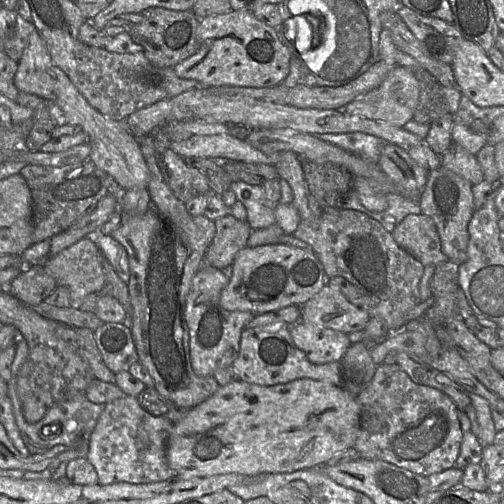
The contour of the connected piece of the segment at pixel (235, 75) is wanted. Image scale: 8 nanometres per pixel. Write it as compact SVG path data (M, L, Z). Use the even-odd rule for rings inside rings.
M231 10L199 19L196 39L197 52L173 69L179 78L196 80L201 87L274 87L289 74L291 50L280 41L275 28L256 19L248 10Z

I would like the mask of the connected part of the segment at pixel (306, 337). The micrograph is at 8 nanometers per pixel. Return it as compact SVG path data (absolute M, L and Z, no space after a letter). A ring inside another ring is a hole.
M301 320L290 324L289 333L294 344L314 364L340 362L351 345L345 333Z

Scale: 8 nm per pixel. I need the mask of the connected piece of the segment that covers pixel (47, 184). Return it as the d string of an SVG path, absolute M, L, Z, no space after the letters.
M89 160L59 167L26 165L20 171L32 199L32 244L67 230L85 211L112 191L112 179Z

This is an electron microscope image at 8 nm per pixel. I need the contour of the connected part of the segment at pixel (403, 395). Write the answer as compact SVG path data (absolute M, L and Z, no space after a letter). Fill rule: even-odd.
M382 363L355 401L360 409L360 427L353 448L360 458L382 460L426 477L455 466L463 432L458 420L458 408L443 392L414 383L397 363Z

